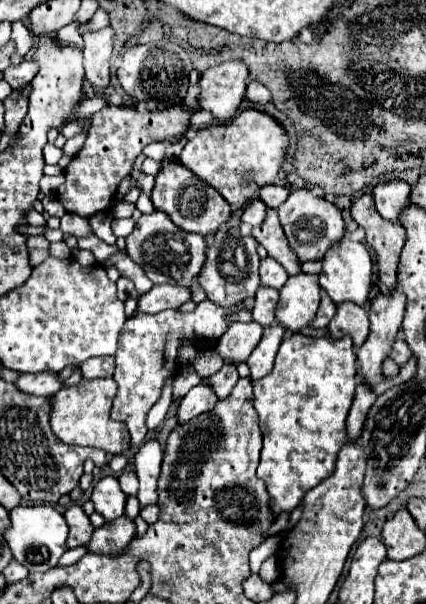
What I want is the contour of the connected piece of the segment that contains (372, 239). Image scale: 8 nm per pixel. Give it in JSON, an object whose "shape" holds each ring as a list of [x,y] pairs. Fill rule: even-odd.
{"shape":[[[371,194],[359,196],[351,206],[351,218],[365,230],[367,244],[375,250],[377,256],[377,276],[383,292],[395,290],[397,282],[397,264],[399,254],[405,244],[405,230],[399,222],[383,220],[377,210]]]}

